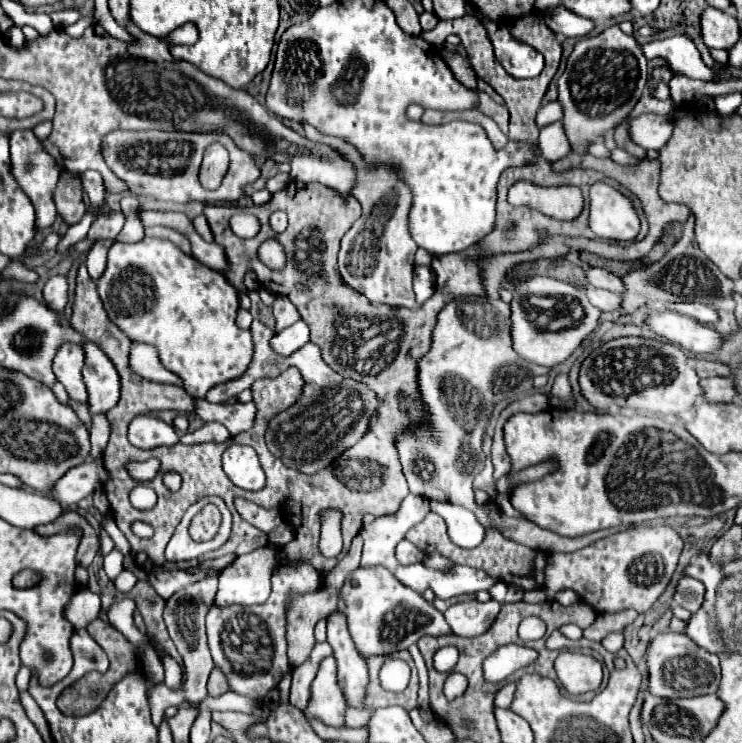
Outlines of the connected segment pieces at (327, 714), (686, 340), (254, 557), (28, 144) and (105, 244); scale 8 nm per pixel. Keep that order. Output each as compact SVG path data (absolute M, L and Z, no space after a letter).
M329 656L321 662L319 672L311 684L311 700L305 708L307 718L319 718L329 726L345 726L345 692L337 684L335 658Z
M649 312L645 326L667 342L673 342L693 354L709 354L721 346L721 334L695 318L677 312Z
M263 546L251 554L239 556L229 568L221 572L215 604L263 604L271 594L269 578L273 568L279 564L277 552L279 550L269 550Z
M15 130L11 134L11 168L13 168L13 178L17 180L17 184L21 184L21 190L25 190L25 194L29 196L35 212L36 212L36 228L37 230L45 230L51 228L55 218L57 218L57 208L53 204L53 190L55 184L59 180L59 172L61 168L57 166L57 162L53 160L53 156L49 156L47 152L43 152L39 138L35 138L35 134L31 130Z
M97 240L97 242L93 244L93 248L89 250L85 264L87 264L89 276L91 276L93 280L97 280L97 278L103 274L105 264L107 264L107 250L111 248L113 242L115 242L115 240Z

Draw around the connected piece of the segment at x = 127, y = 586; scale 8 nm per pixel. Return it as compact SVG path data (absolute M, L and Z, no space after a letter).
M123 570L123 572L117 576L117 580L115 580L115 586L117 586L119 592L129 592L135 584L137 584L137 578L135 578L131 572L127 572L127 570Z

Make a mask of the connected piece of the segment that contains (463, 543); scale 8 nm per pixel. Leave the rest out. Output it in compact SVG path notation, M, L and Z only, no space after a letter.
M431 500L431 510L441 510L441 516L445 518L447 526L449 526L449 538L461 546L461 548L473 548L477 544L481 544L483 540L483 526L479 524L479 520L473 516L473 512L469 512L467 508L461 506L453 506L451 502L439 502L439 500Z

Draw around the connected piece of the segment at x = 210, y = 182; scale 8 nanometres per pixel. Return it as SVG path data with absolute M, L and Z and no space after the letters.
M211 144L205 152L201 172L199 172L201 186L209 188L209 190L217 190L227 174L227 168L229 168L227 150L221 144Z

